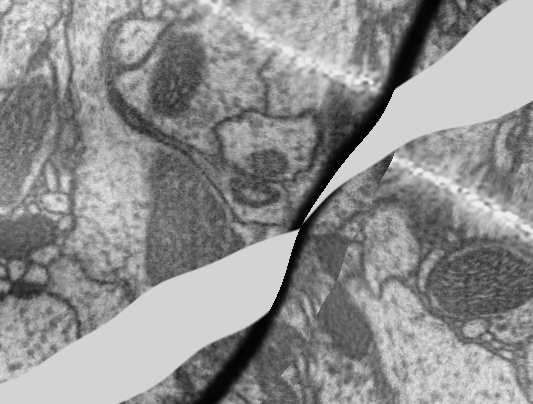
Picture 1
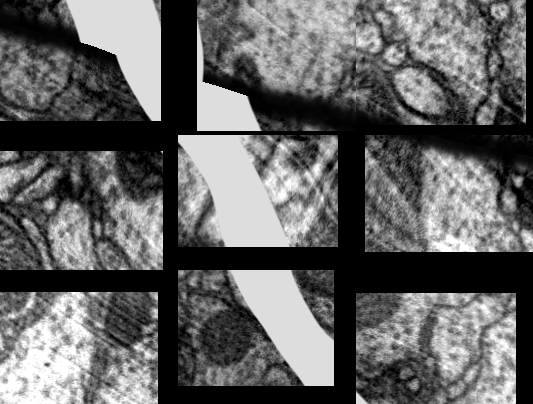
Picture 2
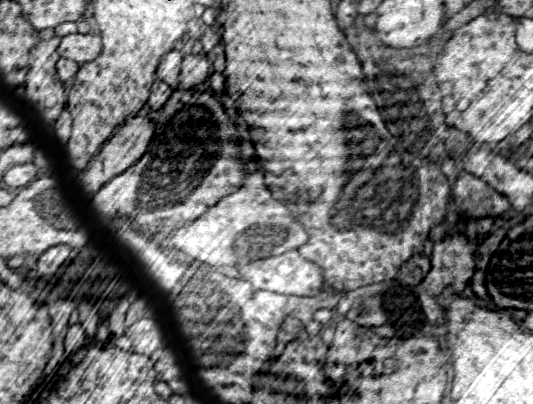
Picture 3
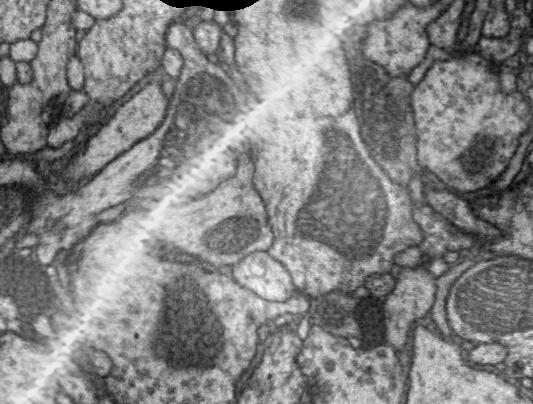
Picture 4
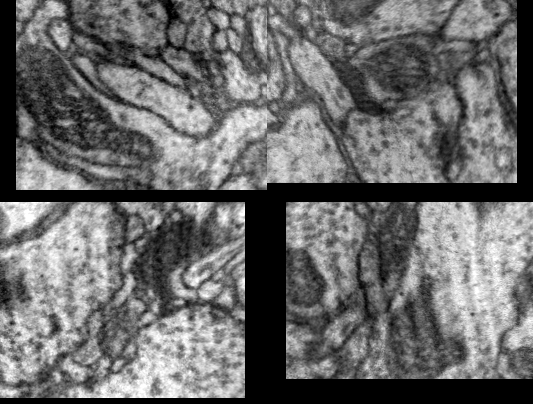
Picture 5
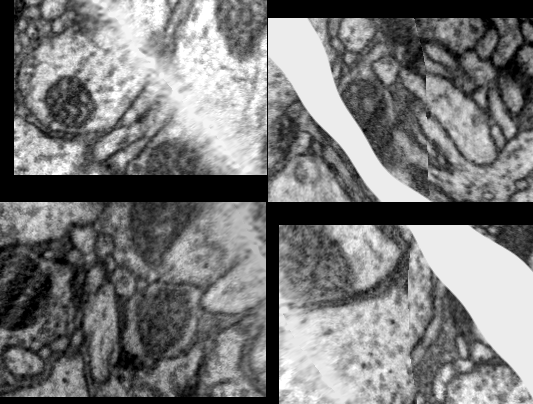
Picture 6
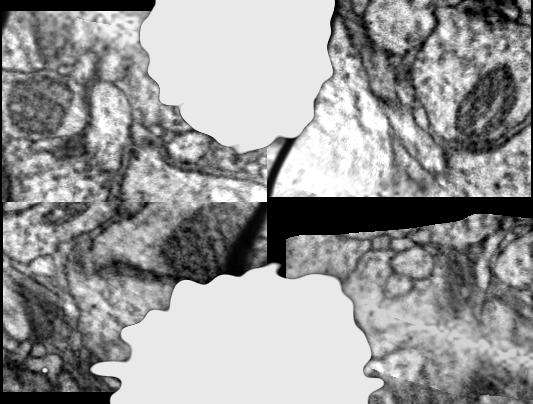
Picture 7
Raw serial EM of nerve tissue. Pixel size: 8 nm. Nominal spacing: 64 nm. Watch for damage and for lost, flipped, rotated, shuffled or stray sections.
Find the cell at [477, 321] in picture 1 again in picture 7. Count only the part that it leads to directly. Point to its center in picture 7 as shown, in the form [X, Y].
[185, 148]

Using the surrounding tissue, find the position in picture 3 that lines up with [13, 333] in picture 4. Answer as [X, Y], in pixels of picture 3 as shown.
[92, 345]

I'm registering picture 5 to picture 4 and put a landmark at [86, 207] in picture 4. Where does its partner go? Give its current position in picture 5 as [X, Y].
[174, 159]

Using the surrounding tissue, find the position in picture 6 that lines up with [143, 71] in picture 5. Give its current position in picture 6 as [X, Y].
[446, 79]

